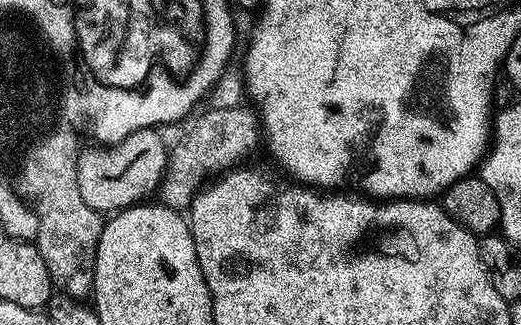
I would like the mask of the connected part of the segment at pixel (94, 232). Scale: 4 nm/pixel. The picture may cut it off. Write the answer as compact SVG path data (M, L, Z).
M72 113L65 114L65 120L61 122L61 126L59 126L59 134L57 136L53 136L53 138L49 138L33 156L31 156L31 160L29 160L29 164L27 164L27 168L25 168L25 174L23 174L23 180L21 180L21 194L25 194L29 200L33 200L35 202L35 206L37 206L37 210L39 210L39 218L38 218L38 236L35 241L35 245L38 248L38 251L41 252L41 258L45 262L46 270L50 274L50 278L52 283L59 284L59 281L65 286L66 295L70 298L77 298L80 300L86 299L92 293L95 285L95 268L96 268L96 252L97 252L97 244L100 242L100 234L103 231L104 219L100 214L100 211L97 211L90 206L85 206L83 202L81 202L81 198L79 198L79 194L77 194L77 186L75 186L75 136L73 136L73 128L71 126L75 126L77 124L77 119Z

